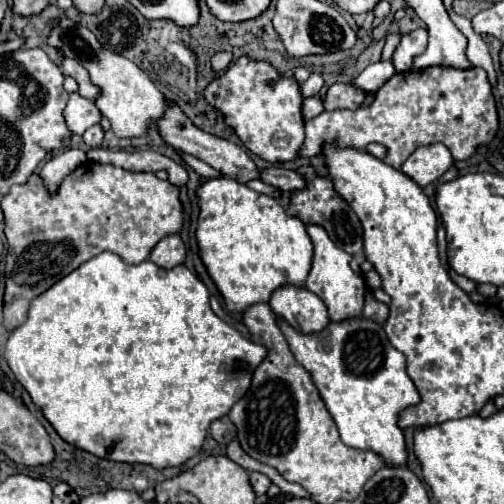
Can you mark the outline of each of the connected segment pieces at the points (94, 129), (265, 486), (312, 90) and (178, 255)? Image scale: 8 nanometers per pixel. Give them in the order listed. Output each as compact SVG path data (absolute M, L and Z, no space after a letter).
M99 124L87 128L85 134L83 134L83 142L85 142L89 148L97 148L97 146L101 146L101 140L103 140L103 128L101 128Z
M249 472L249 478L251 478L251 486L257 494L265 494L271 486L271 480L265 476L265 474L259 474L259 472Z
M311 74L311 76L301 84L301 92L303 92L305 98L319 94L321 88L323 88L323 76L321 76L321 74Z
M173 234L173 236L165 236L151 252L149 256L157 266L161 268L175 268L179 264L185 262L187 258L187 250L185 244L181 240L181 236Z

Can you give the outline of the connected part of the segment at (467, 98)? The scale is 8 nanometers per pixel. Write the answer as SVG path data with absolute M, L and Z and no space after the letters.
M429 66L425 70L409 70L393 74L377 92L375 100L369 108L357 110L333 110L321 112L313 120L305 122L305 142L299 148L299 156L317 156L323 152L325 144L337 144L339 148L357 148L363 150L369 142L379 142L387 148L387 156L383 158L385 164L393 168L401 168L401 164L421 146L429 144L445 144L453 156L453 160L467 160L471 158L479 146L489 144L499 128L497 108L493 100L491 86L487 82L487 74L483 68L447 68L447 66Z

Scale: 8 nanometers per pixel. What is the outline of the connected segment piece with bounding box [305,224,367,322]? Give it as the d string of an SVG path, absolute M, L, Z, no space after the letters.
M307 226L307 232L313 240L313 246L315 246L315 256L313 256L313 268L309 272L309 278L307 278L307 284L305 288L311 290L313 294L317 294L327 310L329 310L329 318L333 322L343 322L343 320L349 320L349 318L355 318L355 316L361 316L363 312L363 306L365 306L365 294L367 294L367 288L365 288L365 280L361 274L353 272L353 268L349 266L351 258L349 254L345 254L345 250L337 248L329 236L325 234L325 230L321 226Z

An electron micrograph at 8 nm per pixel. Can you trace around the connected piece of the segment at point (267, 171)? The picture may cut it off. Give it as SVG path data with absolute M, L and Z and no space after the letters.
M263 168L261 170L261 180L283 190L283 192L293 192L297 188L305 186L305 180L295 172L295 170L287 170L287 168Z

